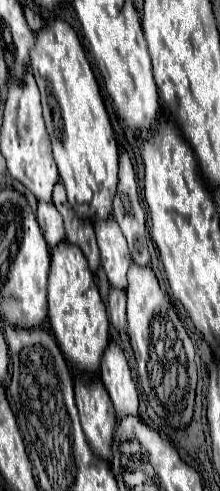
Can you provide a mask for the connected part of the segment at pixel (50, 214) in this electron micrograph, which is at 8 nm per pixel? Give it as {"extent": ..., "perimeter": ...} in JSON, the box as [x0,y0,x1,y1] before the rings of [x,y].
{"extent":[36,202,64,248],"perimeter":[[[38,202],[36,218],[38,218],[40,230],[42,230],[42,234],[44,234],[44,238],[46,238],[46,242],[48,242],[50,248],[54,248],[56,244],[60,244],[64,240],[62,216],[54,208],[54,204],[50,204],[50,202]]]}

